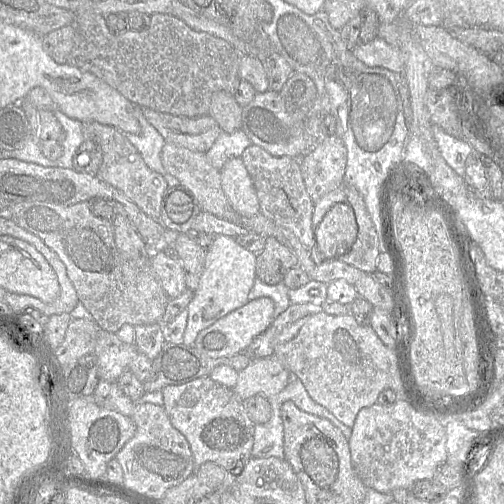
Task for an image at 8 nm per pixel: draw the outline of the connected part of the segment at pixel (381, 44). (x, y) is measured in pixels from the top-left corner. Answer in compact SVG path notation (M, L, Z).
M376 37L368 43L359 42L351 51L368 67L383 67L396 74L404 70L400 48L390 45L380 37Z

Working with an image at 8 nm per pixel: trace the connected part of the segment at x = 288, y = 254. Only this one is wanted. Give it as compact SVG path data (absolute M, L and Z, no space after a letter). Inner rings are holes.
M265 237L263 250L256 254L256 277L269 285L278 284L294 266L297 266L296 256L274 237Z

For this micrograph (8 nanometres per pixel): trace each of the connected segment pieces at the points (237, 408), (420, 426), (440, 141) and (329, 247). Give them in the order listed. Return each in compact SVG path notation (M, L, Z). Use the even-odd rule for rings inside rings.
M204 376L180 385L168 385L161 391L172 426L185 436L190 445L194 459L192 474L197 474L205 462L214 462L228 473L240 475L252 457L255 424L233 389Z
M402 398L391 405L375 403L362 408L356 416L348 444L353 468L362 483L388 494L397 488L410 489L419 480L432 480L437 467L447 462L446 441L446 429L439 419L415 410Z
M434 124L432 132L442 157L458 175L463 177L465 160L473 153L471 145L465 139L456 138Z
M345 202L334 204L315 229L318 250L326 259L347 253L354 244L358 226L352 207Z

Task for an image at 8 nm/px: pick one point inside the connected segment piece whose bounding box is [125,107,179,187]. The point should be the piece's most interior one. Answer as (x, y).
(149, 142)

